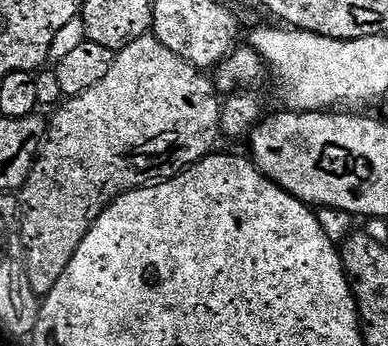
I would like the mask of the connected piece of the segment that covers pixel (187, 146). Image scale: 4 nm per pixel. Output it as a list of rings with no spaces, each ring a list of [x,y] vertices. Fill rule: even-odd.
[[[152,33],[141,35],[139,39],[132,41],[132,45],[117,52],[112,61],[112,69],[108,69],[108,73],[98,84],[92,85],[92,89],[86,90],[85,93],[67,98],[53,112],[53,115],[54,120],[52,118],[49,120],[42,150],[38,152],[38,160],[34,162],[32,173],[20,192],[21,250],[24,252],[26,283],[32,285],[32,289],[40,297],[45,297],[48,293],[52,293],[52,289],[56,289],[56,281],[60,281],[60,277],[64,277],[64,269],[68,269],[76,249],[80,249],[80,241],[84,241],[84,237],[92,229],[92,225],[100,217],[100,213],[104,213],[104,209],[111,207],[117,199],[129,191],[139,191],[141,187],[148,187],[181,175],[186,168],[194,166],[195,163],[206,158],[215,150],[214,142],[220,139],[222,130],[222,103],[216,94],[213,78],[209,74],[203,73],[199,68],[193,67],[188,61],[184,61],[184,57],[176,57],[176,53],[172,53],[172,49],[168,49],[168,45],[161,43]]]

